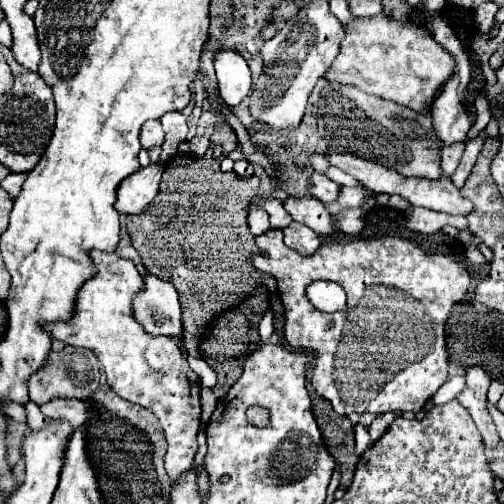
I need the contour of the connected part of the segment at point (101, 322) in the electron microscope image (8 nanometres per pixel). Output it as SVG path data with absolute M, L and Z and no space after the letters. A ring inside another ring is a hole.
M92 249L88 255L96 267L96 275L78 289L74 315L68 321L44 323L42 327L66 345L94 351L104 365L112 391L130 403L150 409L158 417L168 441L168 453L164 459L166 471L174 483L178 475L192 465L198 451L200 379L170 337L150 337L142 331L142 327L138 327L138 323L134 323L130 299L134 297L134 291L142 291L142 279L134 263L118 257L116 253L98 249Z

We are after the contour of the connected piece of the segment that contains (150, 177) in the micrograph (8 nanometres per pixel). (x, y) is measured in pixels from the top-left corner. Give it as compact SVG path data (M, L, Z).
M150 163L128 175L128 179L118 185L116 211L126 215L140 213L156 197L162 171L164 167L160 163Z

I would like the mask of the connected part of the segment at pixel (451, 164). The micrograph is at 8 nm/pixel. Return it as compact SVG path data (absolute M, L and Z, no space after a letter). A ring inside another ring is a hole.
M456 143L456 145L444 145L442 147L442 171L446 177L452 177L458 163L460 163L460 157L464 153L464 143Z

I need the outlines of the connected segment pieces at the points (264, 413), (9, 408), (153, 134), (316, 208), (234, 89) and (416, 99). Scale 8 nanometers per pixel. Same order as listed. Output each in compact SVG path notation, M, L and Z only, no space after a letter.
M262 405L248 407L248 423L254 427L266 427L270 421L270 411Z
M9 402L8 405L5 406L4 412L12 419L16 419L16 421L26 421L25 409L23 406L20 406L20 404Z
M150 119L142 125L140 143L142 143L144 149L150 149L150 147L156 147L156 145L164 143L164 131L162 131L162 125L160 125L158 119Z
M288 197L284 201L284 209L292 215L294 221L308 225L310 229L314 229L318 235L330 237L336 233L336 227L332 225L332 217L326 211L326 207L322 203L318 203L318 199L314 197Z
M222 49L214 57L214 69L222 101L226 105L238 105L252 87L252 75L244 57L230 49Z
M380 13L374 17L356 17L344 27L344 33L340 53L324 75L326 81L358 87L364 93L392 99L428 115L426 105L450 79L454 59L438 47L426 29Z

